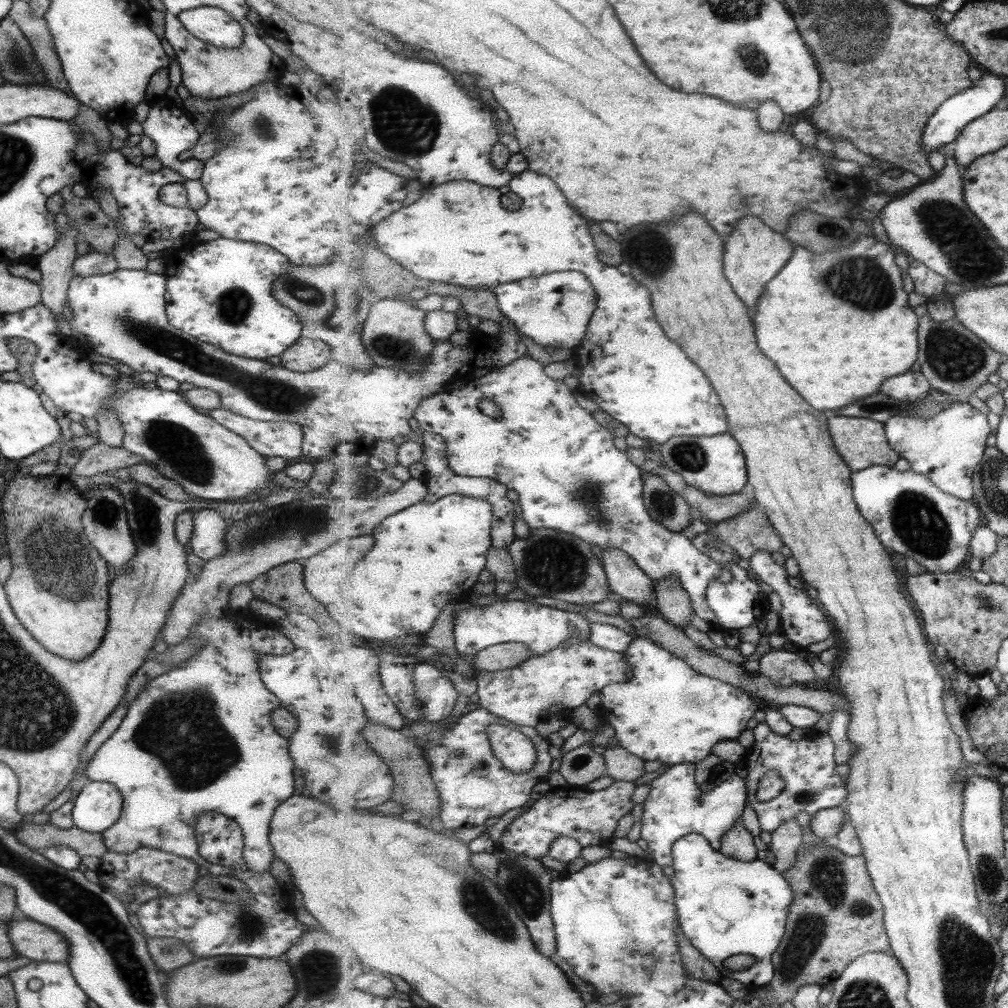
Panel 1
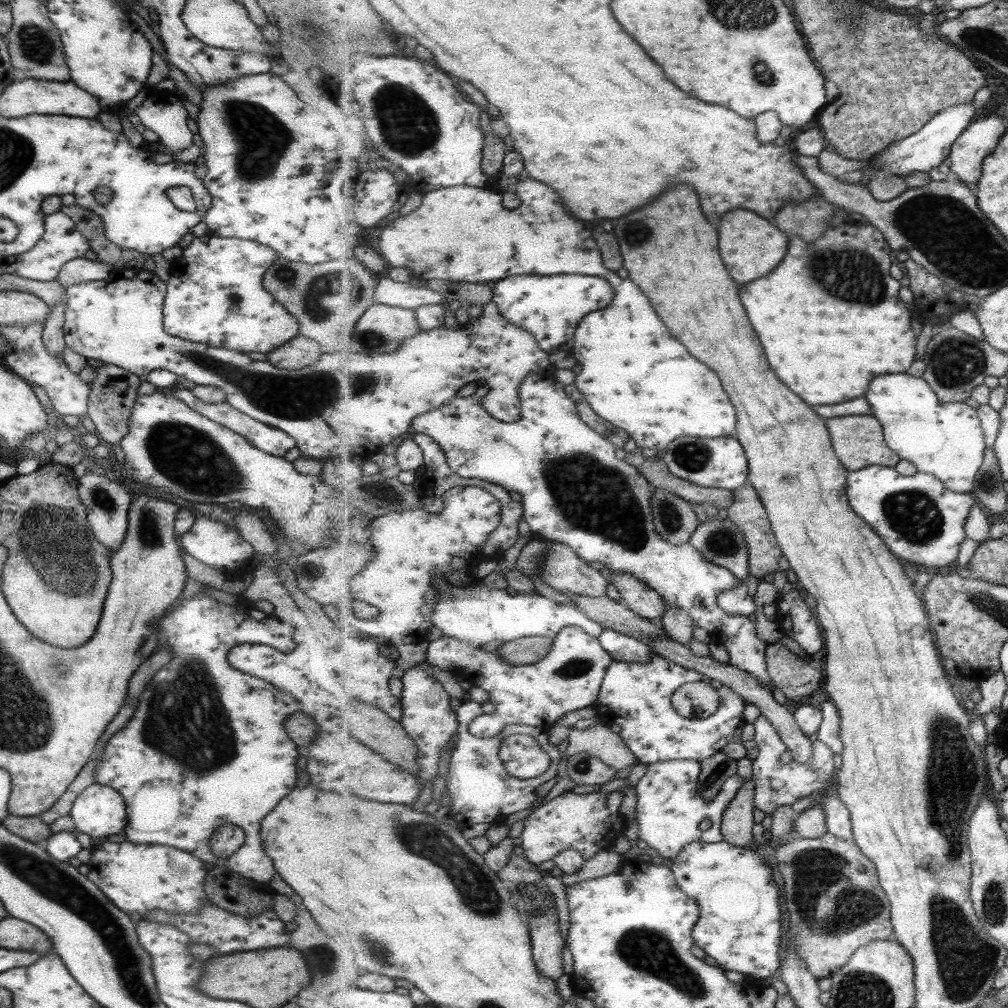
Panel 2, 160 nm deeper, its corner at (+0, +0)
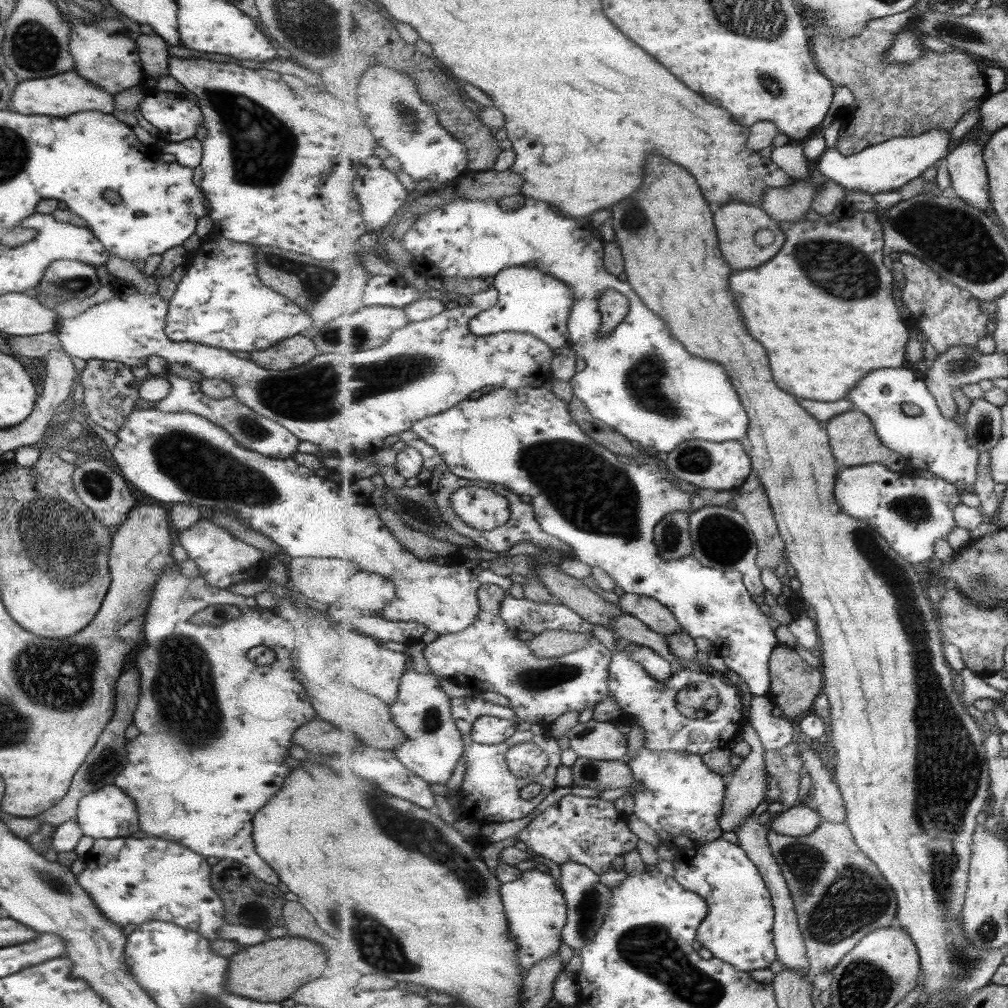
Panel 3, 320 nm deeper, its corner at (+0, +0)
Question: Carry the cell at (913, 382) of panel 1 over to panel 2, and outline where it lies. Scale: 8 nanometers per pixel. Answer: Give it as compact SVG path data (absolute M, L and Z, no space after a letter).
M881 374L871 382L865 398L871 404L871 415L877 417L884 427L884 438L902 459L910 461L919 472L934 474L939 481L954 492L972 493L975 477L984 463L986 435L978 415L978 409L965 402L943 403L935 394L927 380L911 374Z

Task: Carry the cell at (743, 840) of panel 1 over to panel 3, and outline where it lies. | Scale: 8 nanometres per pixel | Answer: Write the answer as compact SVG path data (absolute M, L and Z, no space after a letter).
M750 723L744 727L744 740L752 746L749 756L746 756L742 763L736 767L736 771L727 780L726 797L724 798L724 810L721 814L720 825L727 832L736 830L749 817L756 816L753 810L759 806L759 802L766 799L768 793L768 774L765 770L765 750L758 730Z

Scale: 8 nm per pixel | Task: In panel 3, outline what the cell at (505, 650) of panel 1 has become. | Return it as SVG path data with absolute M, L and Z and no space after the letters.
M546 630L527 640L527 646L539 658L559 658L587 647L593 636L568 630Z

